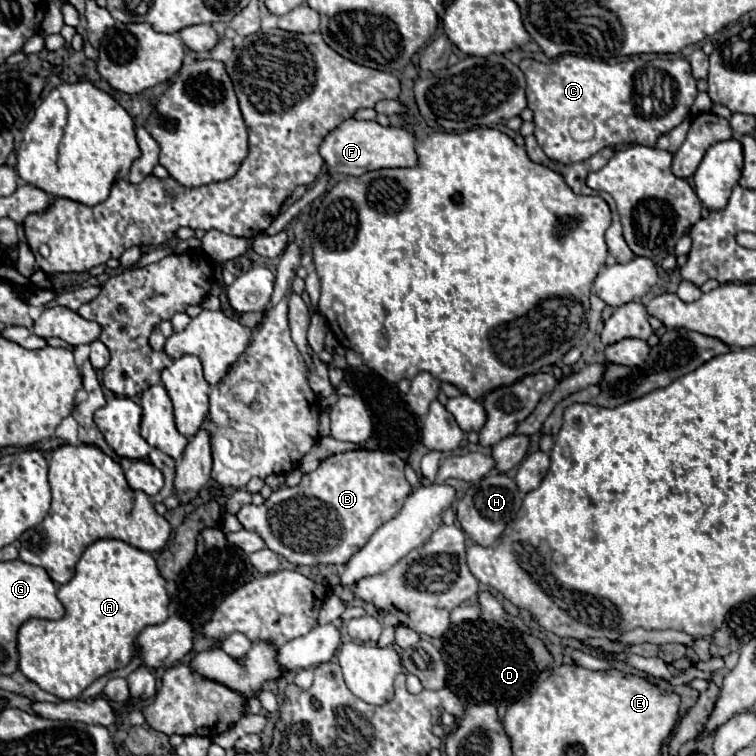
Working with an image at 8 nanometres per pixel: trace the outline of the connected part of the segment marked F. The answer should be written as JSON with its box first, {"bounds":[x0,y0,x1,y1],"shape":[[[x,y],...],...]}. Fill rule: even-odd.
{"bounds":[320,119,418,175],"shape":[[[348,119],[340,127],[336,127],[332,133],[326,135],[326,139],[320,145],[320,155],[324,157],[328,171],[344,173],[344,175],[362,175],[366,171],[384,169],[384,167],[412,167],[416,165],[416,143],[418,137],[414,131],[406,127],[382,127],[376,121],[354,121]]]}

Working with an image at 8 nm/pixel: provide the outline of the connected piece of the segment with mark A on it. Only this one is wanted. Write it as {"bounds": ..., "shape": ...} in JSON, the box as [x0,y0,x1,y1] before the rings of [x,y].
{"bounds":[18,539,170,701],"shape":[[[100,539],[92,543],[80,557],[72,581],[58,589],[58,599],[64,603],[66,615],[58,621],[26,621],[18,631],[18,653],[20,671],[44,691],[66,701],[78,699],[88,685],[106,673],[124,669],[134,659],[132,645],[136,645],[136,633],[146,625],[156,625],[168,619],[170,605],[166,579],[160,575],[154,557],[118,539]]]}

